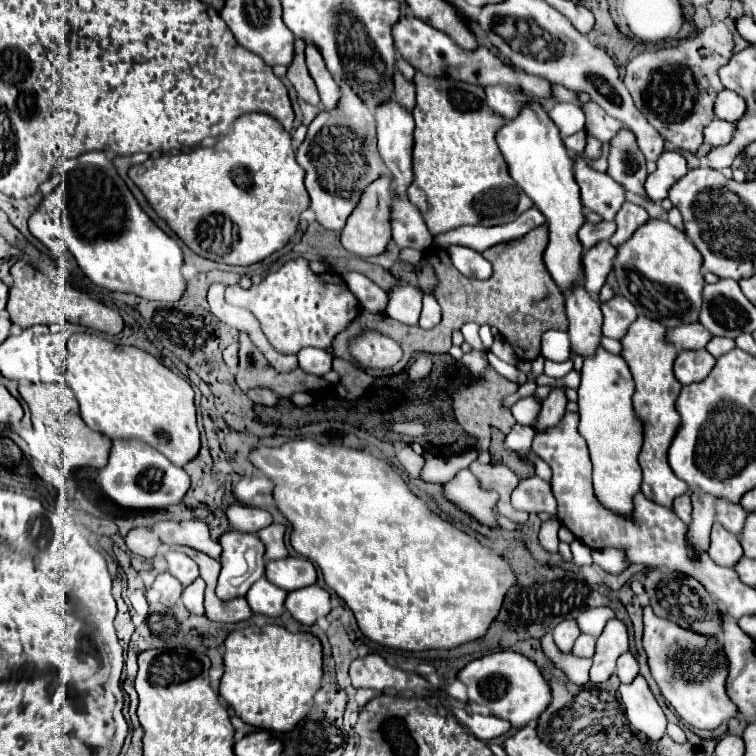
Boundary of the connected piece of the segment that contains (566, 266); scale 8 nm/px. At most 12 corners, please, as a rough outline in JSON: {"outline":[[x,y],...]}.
{"outline":[[538,101],[496,133],[514,183],[546,217],[544,263],[580,281],[584,213],[572,159]]}

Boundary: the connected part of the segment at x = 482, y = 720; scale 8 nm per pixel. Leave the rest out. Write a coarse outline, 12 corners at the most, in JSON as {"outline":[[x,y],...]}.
{"outline":[[474,713],[464,719],[470,733],[482,741],[502,737],[508,721]]}

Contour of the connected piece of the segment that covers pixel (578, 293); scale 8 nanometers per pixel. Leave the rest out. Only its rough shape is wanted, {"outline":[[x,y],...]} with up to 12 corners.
{"outline":[[576,283],[564,291],[572,353],[600,345],[600,303]]}

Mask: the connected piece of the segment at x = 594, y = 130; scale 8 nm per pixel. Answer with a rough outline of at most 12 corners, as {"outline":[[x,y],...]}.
{"outline":[[592,101],[582,105],[586,131],[602,143],[624,127]]}

